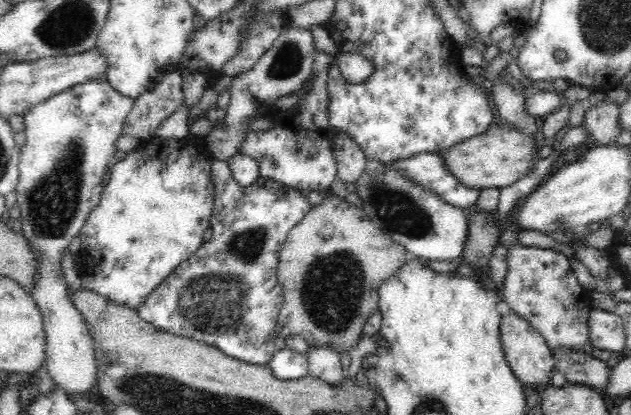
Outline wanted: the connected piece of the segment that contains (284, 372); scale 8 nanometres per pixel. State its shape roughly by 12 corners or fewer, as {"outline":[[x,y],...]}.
{"outline":[[285,347],[267,366],[279,380],[308,374],[308,355]]}

